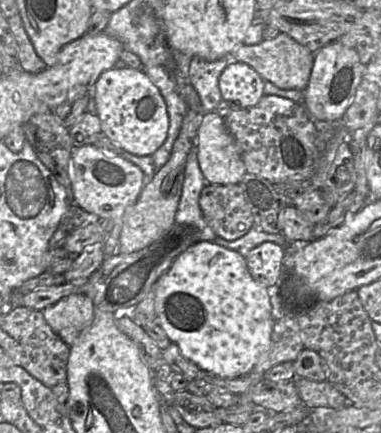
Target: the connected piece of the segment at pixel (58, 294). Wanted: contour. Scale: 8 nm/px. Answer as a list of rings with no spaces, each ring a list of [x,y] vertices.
[[[175,222],[156,242],[134,253],[118,253],[105,258],[101,266],[86,278],[23,294],[21,306],[42,312],[46,307],[68,295],[84,294],[93,301],[94,307],[97,309],[115,312],[115,317],[121,317],[128,312],[128,310],[122,309],[134,308],[141,302],[153,290],[153,285],[169,269],[174,260],[190,246],[200,241],[201,230],[197,226]]]

